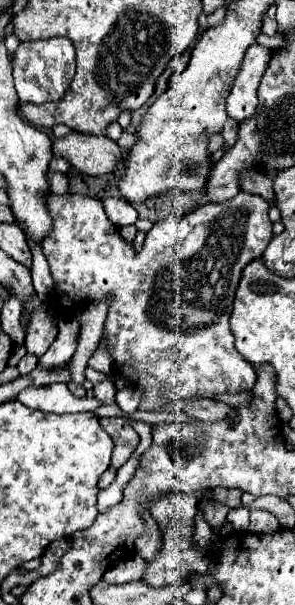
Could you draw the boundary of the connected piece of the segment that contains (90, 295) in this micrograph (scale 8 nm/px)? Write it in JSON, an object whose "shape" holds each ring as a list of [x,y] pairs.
{"shape":[[[48,192],[44,204],[52,218],[52,232],[42,240],[42,252],[54,278],[54,290],[60,298],[78,304],[84,300],[92,304],[110,300],[100,344],[106,344],[114,372],[130,386],[142,390],[138,410],[158,412],[166,410],[170,402],[188,402],[194,398],[214,400],[218,394],[250,392],[256,386],[256,370],[234,348],[230,314],[240,272],[250,260],[262,256],[274,236],[268,218],[270,204],[264,198],[240,192],[232,200],[206,204],[180,218],[168,216],[152,226],[140,250],[120,236],[118,228],[108,220],[102,202],[96,198]]]}

